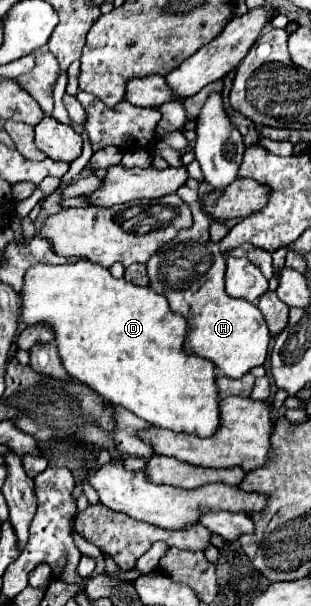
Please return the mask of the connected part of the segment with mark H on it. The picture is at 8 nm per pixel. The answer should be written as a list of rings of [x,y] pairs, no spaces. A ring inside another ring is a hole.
[[[200,203],[190,205],[194,211],[194,225],[180,231],[172,243],[166,243],[156,255],[146,263],[150,287],[156,293],[162,293],[170,309],[184,315],[190,323],[190,335],[184,343],[186,353],[200,355],[212,361],[224,375],[240,379],[250,369],[264,365],[270,345],[270,331],[260,313],[260,309],[246,299],[232,299],[224,291],[224,271],[226,257],[220,253],[218,243],[208,235],[210,219],[202,213]],[[176,273],[202,273],[186,289],[176,289]]]

